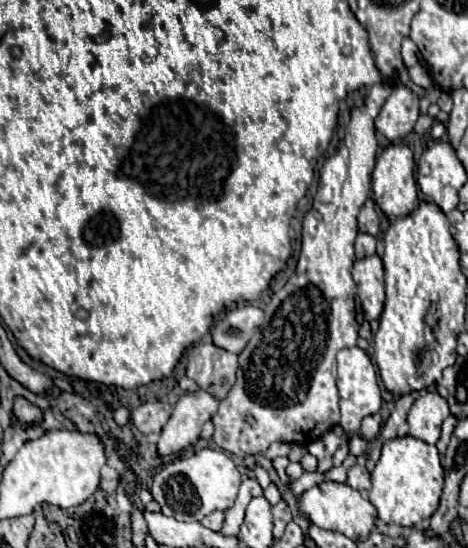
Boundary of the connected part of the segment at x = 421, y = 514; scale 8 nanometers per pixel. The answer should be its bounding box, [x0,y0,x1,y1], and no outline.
[370,436,444,528]

